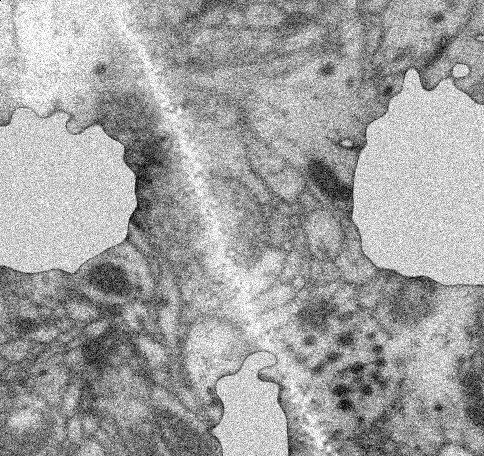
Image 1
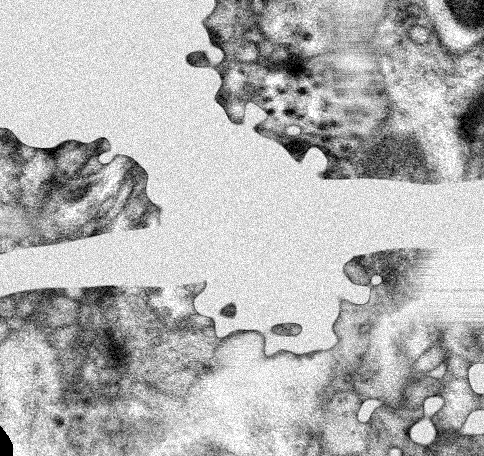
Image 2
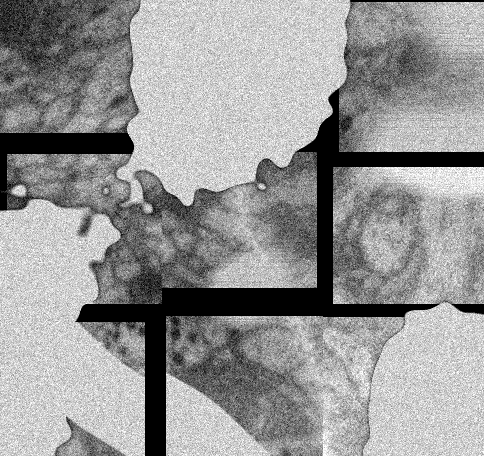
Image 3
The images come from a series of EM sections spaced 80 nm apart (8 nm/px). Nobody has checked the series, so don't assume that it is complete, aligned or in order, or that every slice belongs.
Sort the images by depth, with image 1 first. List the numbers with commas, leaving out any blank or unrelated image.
1, 2, 3

